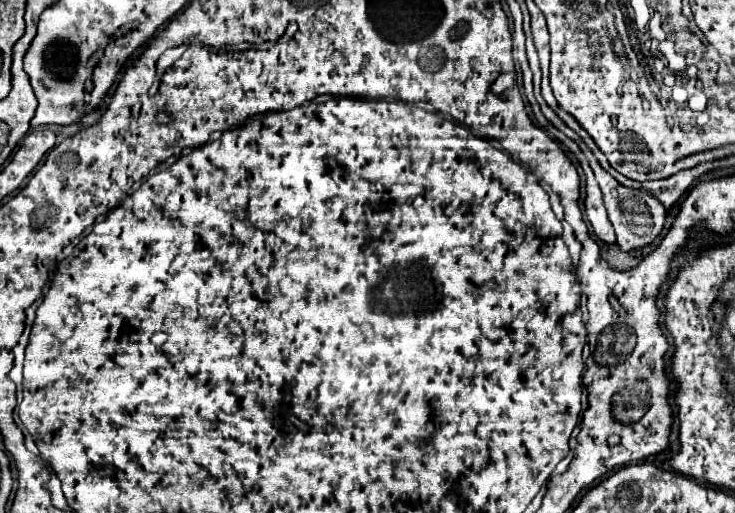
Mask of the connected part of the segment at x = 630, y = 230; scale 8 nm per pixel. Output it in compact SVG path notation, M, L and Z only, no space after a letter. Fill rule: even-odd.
M587 157L589 165L597 177L597 183L603 191L603 199L605 199L605 207L609 211L609 219L615 227L617 233L617 245L621 247L621 251L633 251L633 249L643 249L647 245L651 245L663 231L665 227L665 207L653 199L653 195L649 195L647 191L635 191L635 189L627 189L623 185L619 185L601 165L599 161L593 157Z

